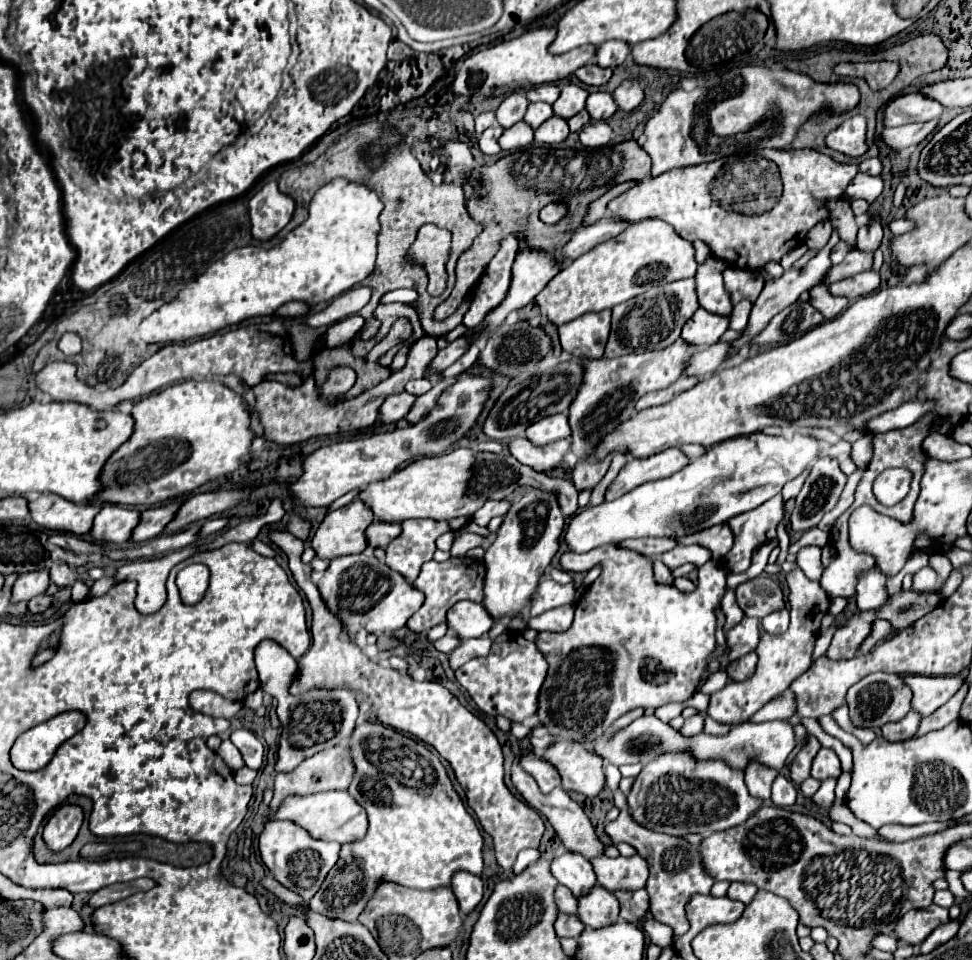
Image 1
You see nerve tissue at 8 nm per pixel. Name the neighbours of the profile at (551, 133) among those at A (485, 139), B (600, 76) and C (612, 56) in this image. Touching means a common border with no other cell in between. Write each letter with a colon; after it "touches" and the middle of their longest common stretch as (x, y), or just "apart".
A: apart
B: apart
C: apart

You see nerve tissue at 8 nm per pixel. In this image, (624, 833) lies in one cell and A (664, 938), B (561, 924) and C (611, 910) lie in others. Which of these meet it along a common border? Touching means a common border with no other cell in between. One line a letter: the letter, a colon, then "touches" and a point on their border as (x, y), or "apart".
A: touches (664, 924)
B: apart
C: apart

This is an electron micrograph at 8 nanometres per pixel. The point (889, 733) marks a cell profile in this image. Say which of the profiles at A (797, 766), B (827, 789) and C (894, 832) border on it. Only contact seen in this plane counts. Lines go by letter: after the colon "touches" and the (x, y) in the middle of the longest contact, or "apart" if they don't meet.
A: apart
B: apart
C: apart

